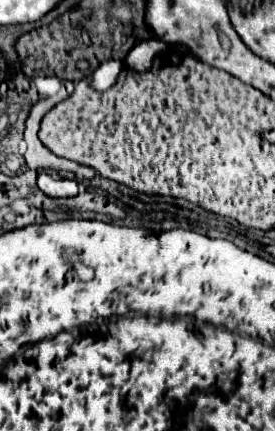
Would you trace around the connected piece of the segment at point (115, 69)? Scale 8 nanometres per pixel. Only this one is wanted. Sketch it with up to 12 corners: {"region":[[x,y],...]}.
{"region":[[117,59],[101,63],[91,75],[97,91],[115,83],[123,63]]}

